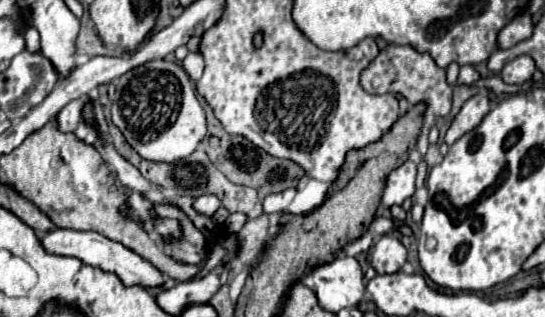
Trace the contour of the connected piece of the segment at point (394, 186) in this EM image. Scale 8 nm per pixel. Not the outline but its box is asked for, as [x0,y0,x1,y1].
[382,161,416,207]

